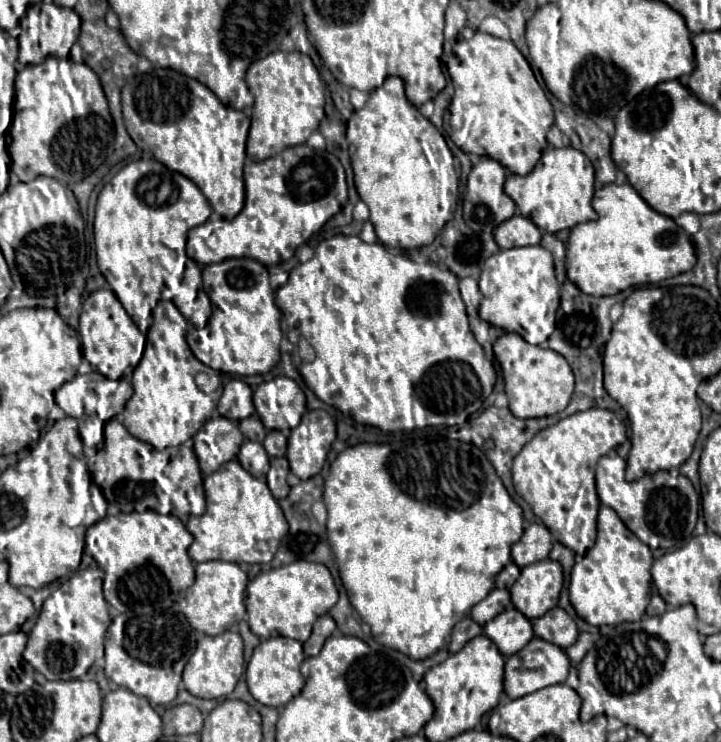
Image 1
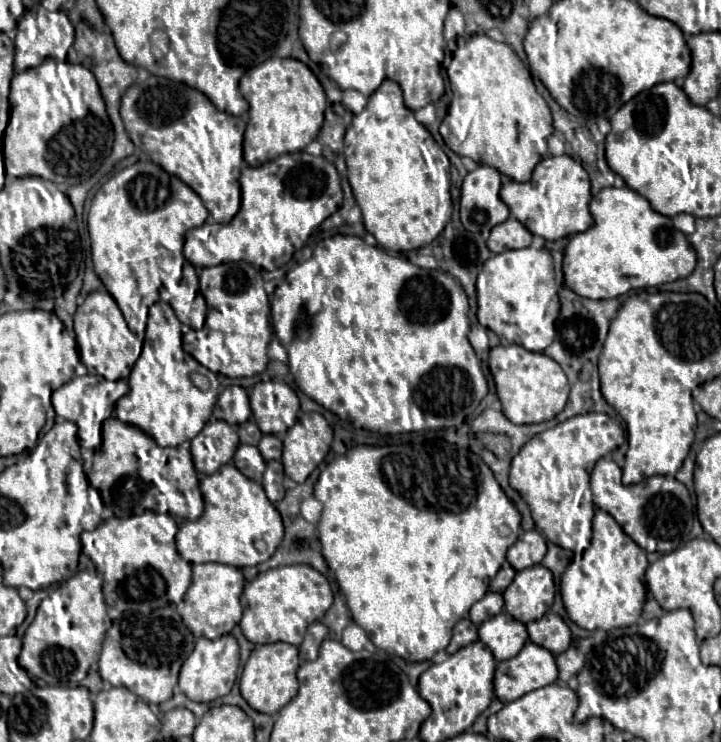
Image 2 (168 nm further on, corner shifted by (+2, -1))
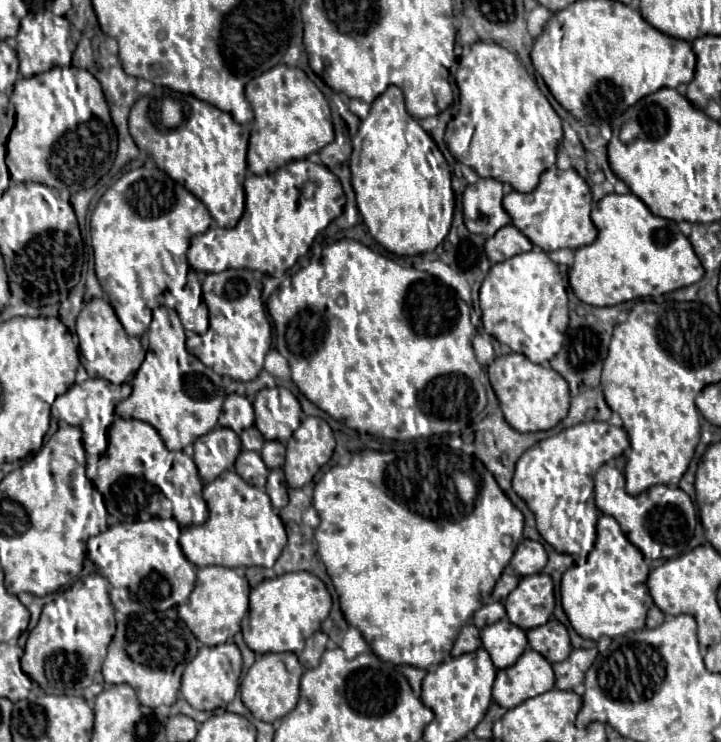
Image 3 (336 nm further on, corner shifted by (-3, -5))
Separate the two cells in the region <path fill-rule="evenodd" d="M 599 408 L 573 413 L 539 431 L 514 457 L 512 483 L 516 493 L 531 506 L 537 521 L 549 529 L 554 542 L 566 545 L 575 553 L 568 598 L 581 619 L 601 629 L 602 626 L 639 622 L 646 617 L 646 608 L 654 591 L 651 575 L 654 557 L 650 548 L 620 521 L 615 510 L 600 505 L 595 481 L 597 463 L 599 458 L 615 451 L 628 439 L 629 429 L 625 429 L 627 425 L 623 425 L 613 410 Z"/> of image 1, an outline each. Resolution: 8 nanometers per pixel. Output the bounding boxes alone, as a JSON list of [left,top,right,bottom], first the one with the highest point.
[[512,408,629,556],[568,505,654,629]]

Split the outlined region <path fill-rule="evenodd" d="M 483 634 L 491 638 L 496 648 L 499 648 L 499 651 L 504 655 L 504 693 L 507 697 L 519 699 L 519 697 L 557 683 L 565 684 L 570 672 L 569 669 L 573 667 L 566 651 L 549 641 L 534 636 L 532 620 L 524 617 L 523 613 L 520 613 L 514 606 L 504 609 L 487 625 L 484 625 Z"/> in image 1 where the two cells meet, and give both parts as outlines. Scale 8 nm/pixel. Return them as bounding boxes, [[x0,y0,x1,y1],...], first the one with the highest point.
[[484,606,534,658],[504,636,573,699]]

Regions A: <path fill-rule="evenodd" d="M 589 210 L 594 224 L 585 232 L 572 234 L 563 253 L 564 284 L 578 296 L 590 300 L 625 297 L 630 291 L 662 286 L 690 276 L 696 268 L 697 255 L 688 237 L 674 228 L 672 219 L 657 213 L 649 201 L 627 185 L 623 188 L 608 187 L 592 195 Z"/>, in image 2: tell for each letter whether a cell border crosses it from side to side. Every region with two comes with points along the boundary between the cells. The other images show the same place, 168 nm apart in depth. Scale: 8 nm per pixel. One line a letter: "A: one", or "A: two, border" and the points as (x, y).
A: one

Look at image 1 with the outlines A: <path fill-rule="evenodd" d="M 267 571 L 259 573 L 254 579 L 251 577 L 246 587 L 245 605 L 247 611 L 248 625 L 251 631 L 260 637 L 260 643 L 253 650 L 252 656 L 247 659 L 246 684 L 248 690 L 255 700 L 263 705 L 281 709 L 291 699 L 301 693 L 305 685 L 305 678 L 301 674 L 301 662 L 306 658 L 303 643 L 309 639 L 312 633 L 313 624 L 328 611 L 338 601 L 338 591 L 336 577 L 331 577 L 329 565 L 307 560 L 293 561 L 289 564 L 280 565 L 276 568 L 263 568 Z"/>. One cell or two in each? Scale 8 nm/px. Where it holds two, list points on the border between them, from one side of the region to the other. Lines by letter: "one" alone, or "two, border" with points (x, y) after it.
A: two, border (260, 640), (270, 636), (282, 635), (294, 638), (302, 643)

